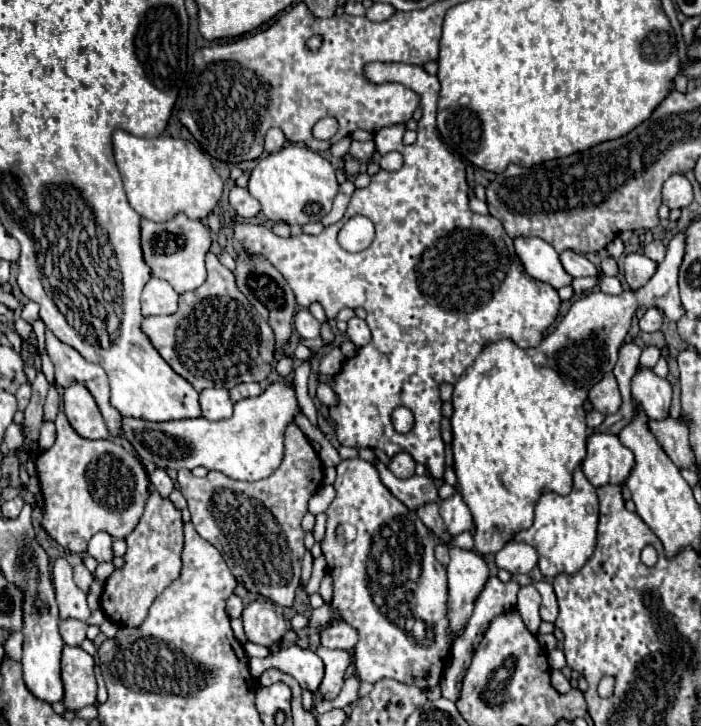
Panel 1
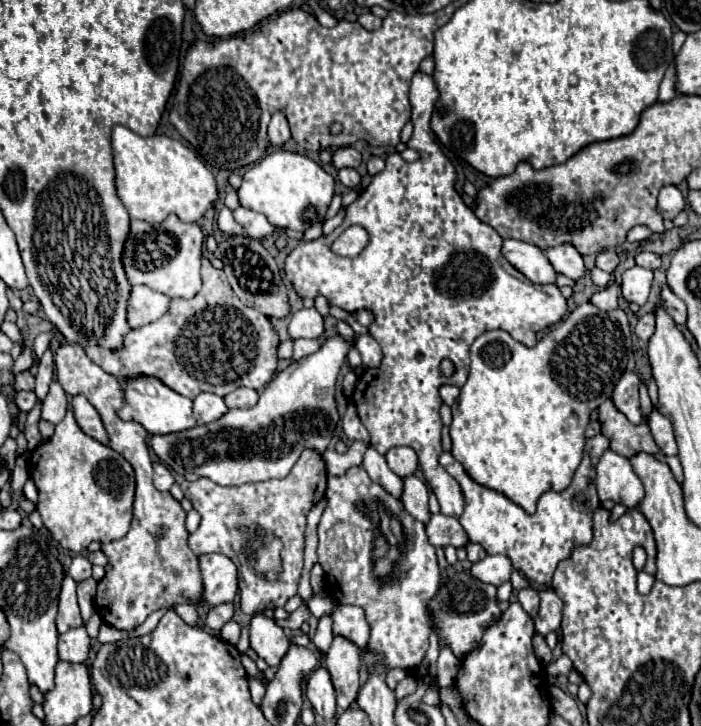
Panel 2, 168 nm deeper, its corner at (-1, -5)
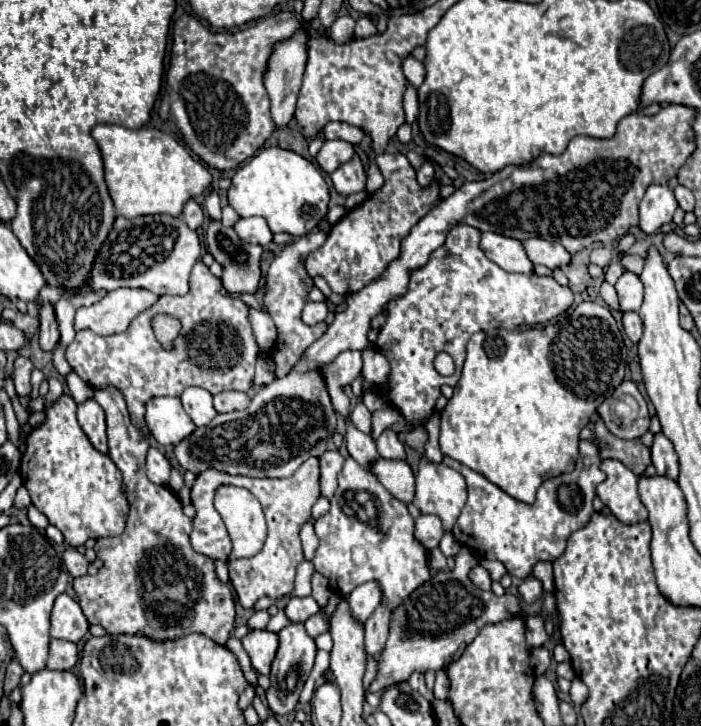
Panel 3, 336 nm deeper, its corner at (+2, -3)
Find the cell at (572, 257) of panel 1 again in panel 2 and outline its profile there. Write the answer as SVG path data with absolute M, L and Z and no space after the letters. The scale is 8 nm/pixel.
M568 243L558 245L558 247L548 247L544 251L544 255L548 257L550 265L554 267L556 273L562 273L570 279L580 279L584 275L584 261L582 255Z

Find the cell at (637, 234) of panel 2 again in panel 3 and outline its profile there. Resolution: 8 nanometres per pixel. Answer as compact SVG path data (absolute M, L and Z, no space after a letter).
M651 185L639 205L639 229L647 235L671 223L677 209L677 199L669 187Z

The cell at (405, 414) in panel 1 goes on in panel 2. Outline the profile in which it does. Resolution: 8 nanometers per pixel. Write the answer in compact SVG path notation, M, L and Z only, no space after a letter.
M392 447L386 453L386 461L388 461L388 467L398 477L408 477L418 467L418 457L416 457L414 449L410 449L410 447Z

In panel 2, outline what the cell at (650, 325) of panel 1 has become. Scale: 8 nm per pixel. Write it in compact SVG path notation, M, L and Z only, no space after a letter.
M644 313L644 315L638 317L638 323L636 323L634 333L636 333L640 339L648 341L648 339L652 337L654 329L656 329L656 325L654 325L654 315L652 315L652 313Z

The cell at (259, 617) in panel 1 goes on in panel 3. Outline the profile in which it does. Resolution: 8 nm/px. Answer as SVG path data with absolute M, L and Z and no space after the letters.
M253 629L249 631L243 639L241 639L247 655L251 657L251 665L257 673L269 675L271 663L275 659L277 647L279 647L279 639L277 633L267 631L267 629Z

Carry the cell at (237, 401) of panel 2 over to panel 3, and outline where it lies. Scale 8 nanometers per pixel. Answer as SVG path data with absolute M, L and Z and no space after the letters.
M223 391L215 397L217 413L241 411L241 409L247 409L249 403L251 403L251 397L249 393L243 393L243 391Z

